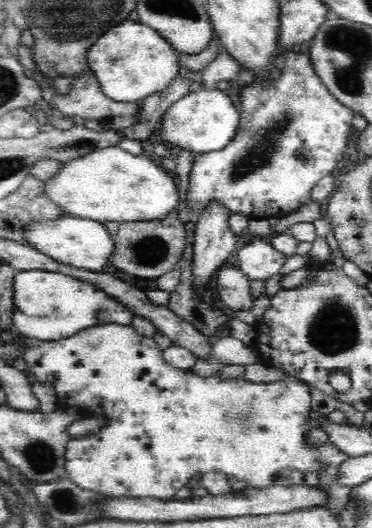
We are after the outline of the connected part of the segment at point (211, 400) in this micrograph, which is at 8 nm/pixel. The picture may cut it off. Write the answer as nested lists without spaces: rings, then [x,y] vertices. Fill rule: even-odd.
[[[106,324],[104,326],[94,326],[93,328],[82,330],[70,338],[64,338],[58,341],[38,341],[38,346],[30,346],[26,350],[26,364],[29,371],[35,375],[37,382],[47,384],[56,391],[58,398],[66,402],[71,407],[78,407],[88,412],[88,415],[100,414],[104,416],[104,423],[100,432],[90,433],[89,435],[80,435],[72,437],[67,442],[65,467],[68,471],[68,478],[78,483],[78,486],[88,490],[105,494],[111,498],[135,498],[141,500],[144,498],[153,498],[153,500],[168,501],[173,499],[177,490],[186,486],[189,479],[196,473],[204,474],[209,470],[220,469],[226,471],[228,476],[238,478],[239,482],[247,486],[266,486],[274,483],[271,476],[279,469],[284,467],[300,469],[302,472],[308,470],[315,471],[317,466],[324,461],[330,461],[337,466],[346,457],[345,454],[338,452],[330,444],[324,444],[322,448],[310,448],[303,439],[304,434],[310,431],[307,428],[307,412],[311,409],[312,390],[310,385],[298,380],[296,377],[285,375],[274,382],[248,382],[242,378],[218,380],[217,377],[204,380],[198,378],[189,370],[173,370],[170,365],[162,363],[162,354],[157,347],[157,342],[152,338],[140,336],[131,326],[120,326],[118,324]]]

